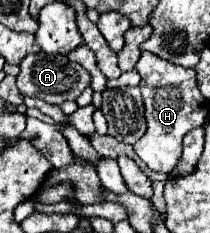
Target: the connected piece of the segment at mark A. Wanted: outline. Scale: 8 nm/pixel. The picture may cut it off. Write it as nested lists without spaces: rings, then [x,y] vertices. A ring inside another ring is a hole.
[[[43,52],[39,54],[29,54],[23,58],[23,62],[19,64],[21,72],[17,76],[17,86],[25,96],[33,96],[33,98],[41,98],[49,104],[63,104],[65,100],[77,100],[81,96],[81,92],[85,90],[85,86],[91,82],[91,76],[87,74],[85,68],[81,68],[79,64],[71,62],[67,56],[47,56]]]

